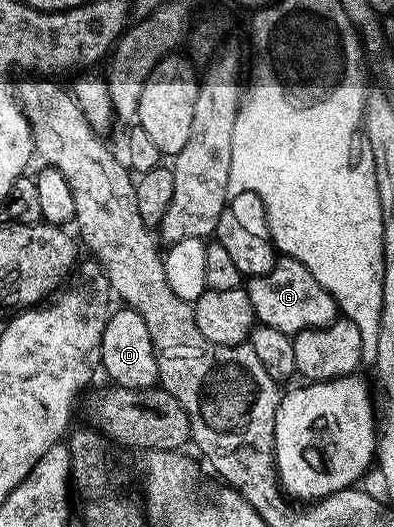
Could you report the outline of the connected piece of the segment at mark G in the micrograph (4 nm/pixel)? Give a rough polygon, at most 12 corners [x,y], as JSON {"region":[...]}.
{"region":[[276,260],[245,288],[256,322],[294,335],[337,320],[299,261]]}

